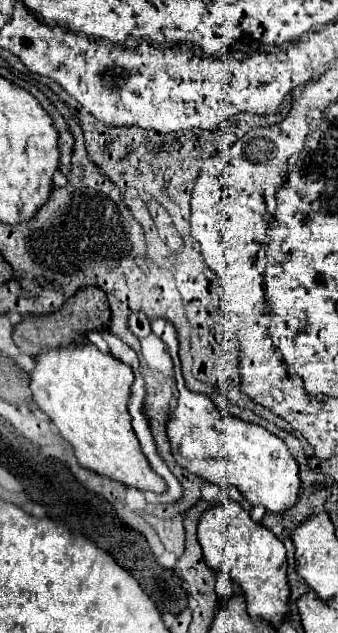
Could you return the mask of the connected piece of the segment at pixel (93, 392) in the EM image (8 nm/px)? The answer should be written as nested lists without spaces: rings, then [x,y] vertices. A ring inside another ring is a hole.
[[[71,343],[43,349],[35,357],[29,387],[35,403],[49,415],[63,439],[71,443],[79,465],[123,485],[163,493],[165,483],[151,469],[131,427],[131,415],[127,411],[131,381],[133,371],[127,363],[101,353],[93,343]]]

